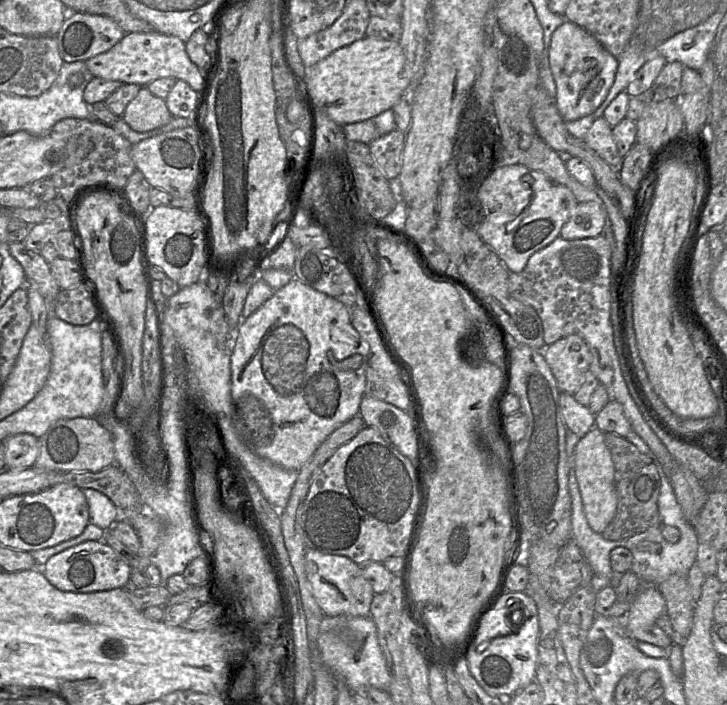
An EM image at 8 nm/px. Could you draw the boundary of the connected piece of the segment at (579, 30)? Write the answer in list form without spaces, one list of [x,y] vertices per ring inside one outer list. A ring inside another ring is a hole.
[[[564,21],[552,33],[549,64],[556,85],[555,105],[568,122],[593,113],[606,98],[618,67],[618,59],[586,29]]]

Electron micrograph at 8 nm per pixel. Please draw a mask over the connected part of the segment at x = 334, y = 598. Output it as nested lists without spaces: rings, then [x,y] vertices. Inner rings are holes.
[[[306,548],[304,565],[312,593],[324,616],[370,616],[374,591],[360,565],[345,556],[322,553],[311,548]]]

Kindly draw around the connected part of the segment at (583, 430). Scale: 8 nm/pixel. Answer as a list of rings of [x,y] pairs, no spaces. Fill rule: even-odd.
[[[561,392],[559,404],[564,423],[568,430],[583,437],[595,426],[595,415],[587,406],[579,404],[573,395]]]

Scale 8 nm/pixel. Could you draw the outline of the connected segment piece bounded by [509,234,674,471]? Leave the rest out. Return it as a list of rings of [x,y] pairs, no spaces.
[[[604,235],[574,240],[565,240],[558,236],[549,245],[531,255],[523,271],[509,273],[509,291],[514,298],[536,311],[542,322],[545,345],[551,345],[571,334],[583,338],[591,354],[589,370],[607,389],[610,399],[622,406],[632,430],[649,446],[661,465],[669,466],[671,471],[673,456],[643,418],[621,372],[610,322],[610,245]]]

